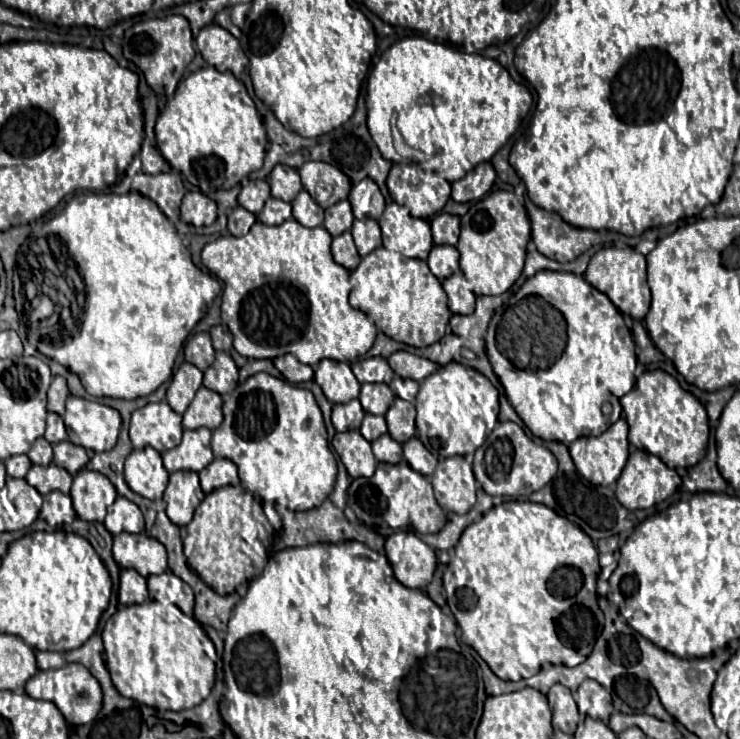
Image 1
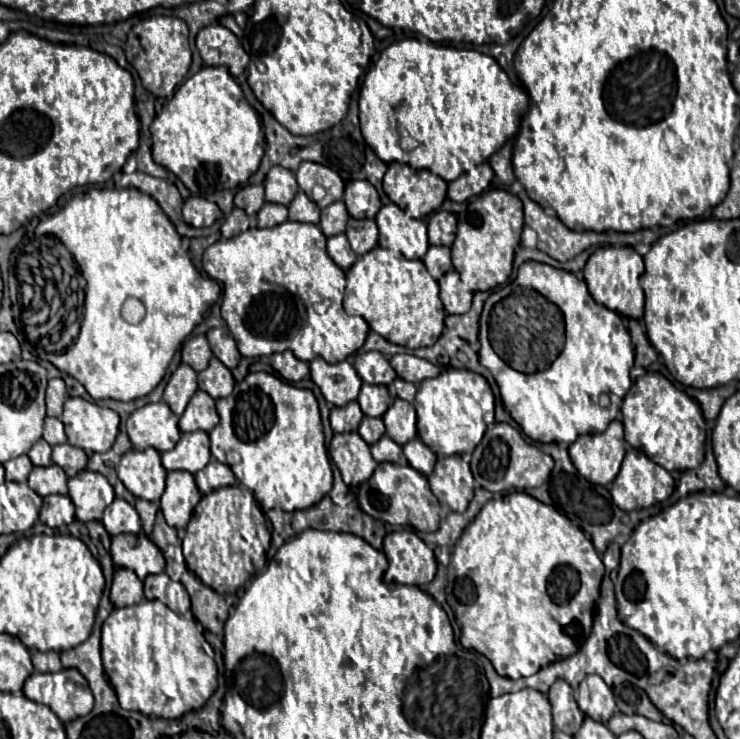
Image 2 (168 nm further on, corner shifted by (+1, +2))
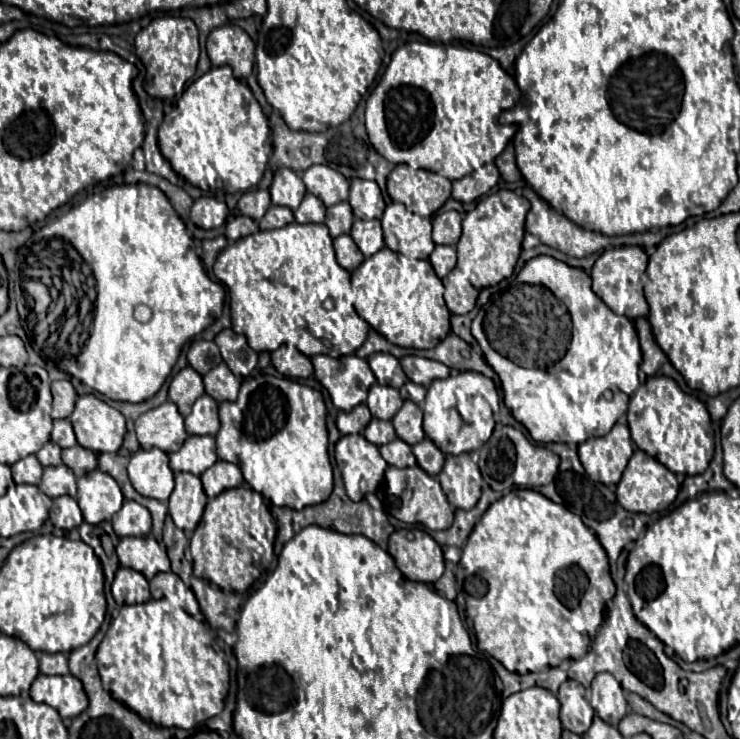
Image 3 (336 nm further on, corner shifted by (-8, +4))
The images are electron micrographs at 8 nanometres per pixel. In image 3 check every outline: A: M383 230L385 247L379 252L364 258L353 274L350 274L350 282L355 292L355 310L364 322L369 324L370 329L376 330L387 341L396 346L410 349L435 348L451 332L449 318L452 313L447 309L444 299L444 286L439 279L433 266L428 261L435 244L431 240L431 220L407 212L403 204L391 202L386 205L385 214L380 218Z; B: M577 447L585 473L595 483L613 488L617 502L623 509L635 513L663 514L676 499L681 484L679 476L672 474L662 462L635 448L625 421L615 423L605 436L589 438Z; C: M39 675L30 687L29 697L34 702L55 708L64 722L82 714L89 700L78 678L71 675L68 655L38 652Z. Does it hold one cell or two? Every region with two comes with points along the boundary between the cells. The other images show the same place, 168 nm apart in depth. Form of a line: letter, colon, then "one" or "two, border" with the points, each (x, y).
A: two, border (385, 247), (409, 258), (427, 259)
B: two, border (635, 448), (624, 469), (614, 489)
C: two, border (39, 673), (54, 674), (69, 673)

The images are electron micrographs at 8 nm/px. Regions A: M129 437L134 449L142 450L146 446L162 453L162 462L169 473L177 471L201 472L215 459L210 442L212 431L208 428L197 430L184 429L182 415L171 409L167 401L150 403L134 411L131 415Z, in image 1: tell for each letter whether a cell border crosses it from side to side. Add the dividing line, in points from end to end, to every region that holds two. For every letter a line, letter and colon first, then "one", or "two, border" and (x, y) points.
A: two, border (184, 429), (179, 443), (162, 453)

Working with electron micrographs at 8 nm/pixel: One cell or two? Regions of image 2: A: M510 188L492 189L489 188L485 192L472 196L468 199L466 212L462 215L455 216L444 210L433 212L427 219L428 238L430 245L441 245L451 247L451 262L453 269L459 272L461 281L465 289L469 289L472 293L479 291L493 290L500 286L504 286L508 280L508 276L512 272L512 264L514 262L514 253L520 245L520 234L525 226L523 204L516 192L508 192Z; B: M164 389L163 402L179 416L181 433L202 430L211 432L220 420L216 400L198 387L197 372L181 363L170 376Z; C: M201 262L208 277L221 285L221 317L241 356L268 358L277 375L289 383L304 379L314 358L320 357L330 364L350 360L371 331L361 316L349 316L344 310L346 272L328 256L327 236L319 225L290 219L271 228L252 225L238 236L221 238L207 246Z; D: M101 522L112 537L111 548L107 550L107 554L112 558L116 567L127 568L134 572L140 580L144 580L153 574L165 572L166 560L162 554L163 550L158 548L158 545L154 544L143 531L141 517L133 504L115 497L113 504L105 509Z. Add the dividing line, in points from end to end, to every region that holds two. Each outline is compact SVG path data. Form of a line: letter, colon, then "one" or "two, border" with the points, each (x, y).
A: two, border (458, 216), (456, 233), (451, 246)
B: two, border (198, 388), (187, 401), (179, 417)
C: two, border (267, 357), (274, 352), (289, 349), (299, 359), (305, 361), (308, 368)
D: two, border (142, 531), (136, 534), (130, 532), (117, 533), (112, 537)

